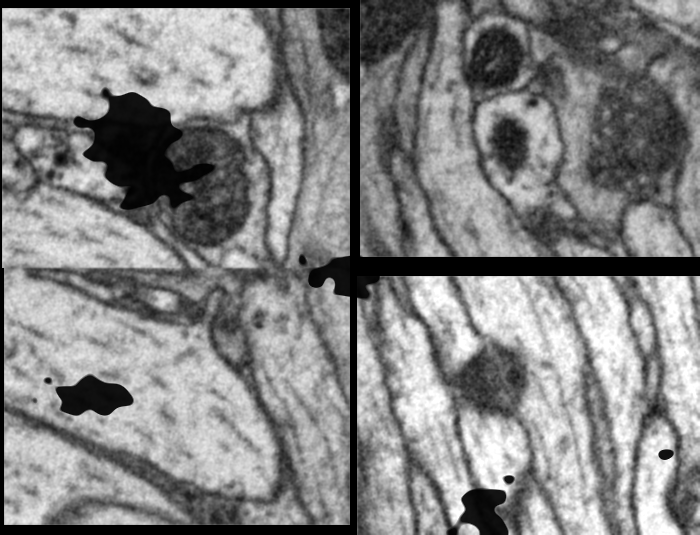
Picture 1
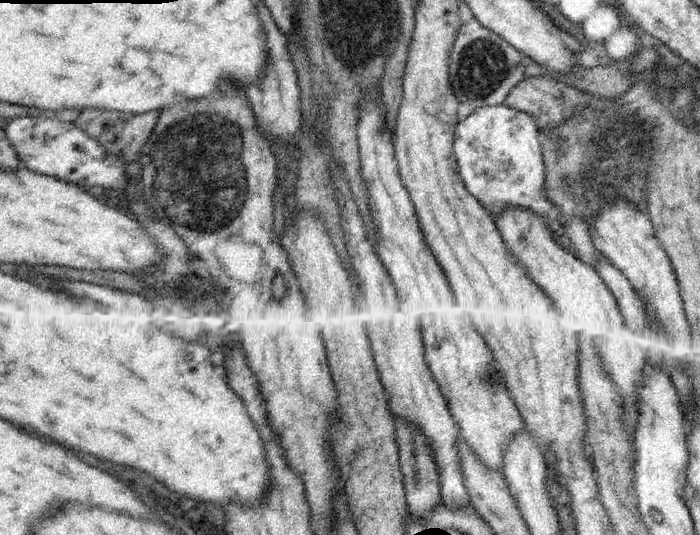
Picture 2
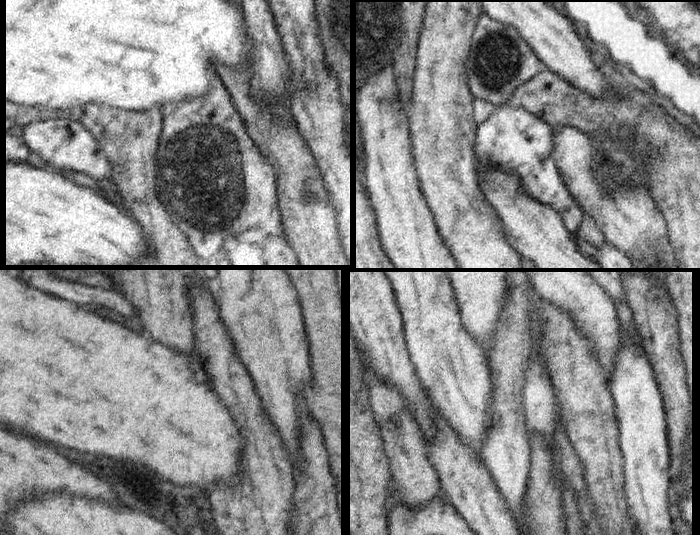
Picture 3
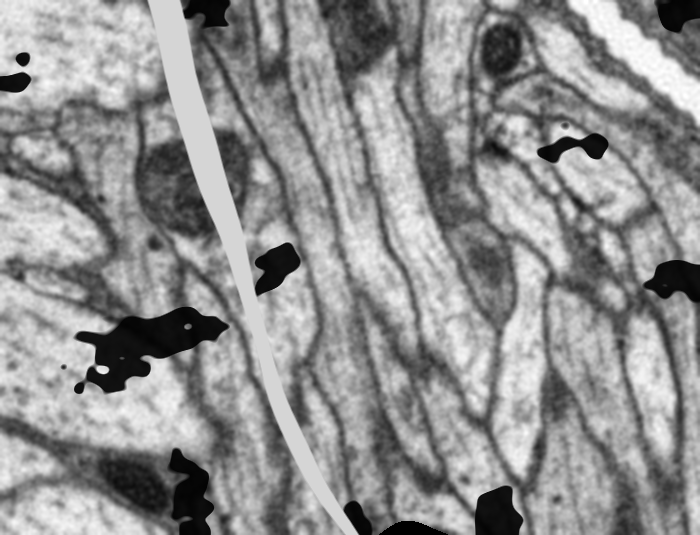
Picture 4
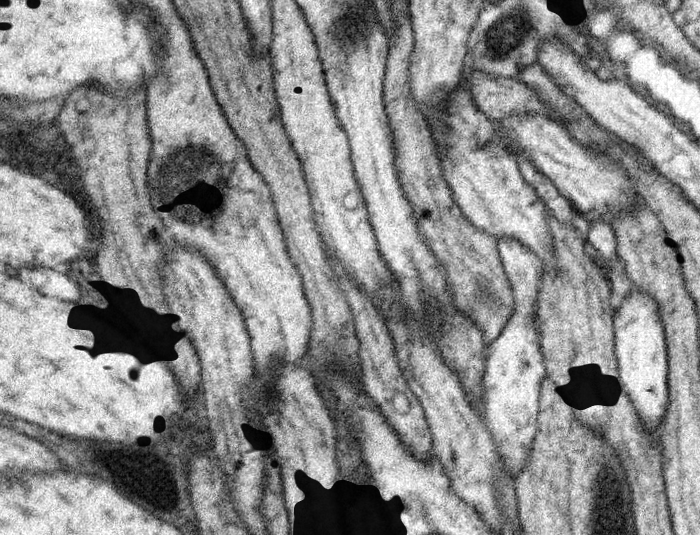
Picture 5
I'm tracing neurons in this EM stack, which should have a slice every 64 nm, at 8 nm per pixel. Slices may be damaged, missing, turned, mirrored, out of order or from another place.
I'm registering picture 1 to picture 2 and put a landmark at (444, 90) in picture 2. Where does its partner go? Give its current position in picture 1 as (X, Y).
(462, 76)

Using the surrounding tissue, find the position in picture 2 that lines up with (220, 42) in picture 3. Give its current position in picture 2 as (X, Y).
(218, 36)

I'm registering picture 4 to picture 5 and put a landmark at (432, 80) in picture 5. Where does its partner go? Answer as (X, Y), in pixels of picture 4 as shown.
(442, 79)

